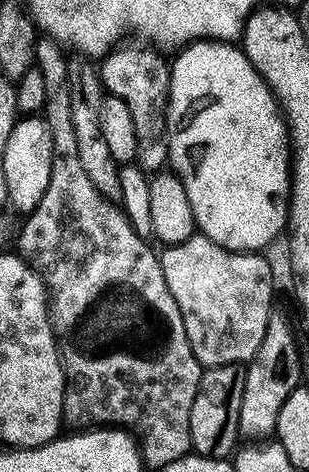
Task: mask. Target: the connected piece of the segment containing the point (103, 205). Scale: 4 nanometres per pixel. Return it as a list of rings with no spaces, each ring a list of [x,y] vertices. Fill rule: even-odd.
[[[43,37],[35,44],[34,66],[41,69],[41,77],[45,77],[45,105],[41,112],[47,120],[49,133],[53,137],[53,153],[56,155],[49,173],[49,189],[41,197],[41,201],[26,216],[23,228],[18,228],[18,254],[33,270],[43,278],[43,284],[49,288],[49,310],[51,312],[51,328],[55,334],[55,344],[59,347],[59,358],[63,365],[63,423],[71,429],[94,429],[96,427],[113,427],[128,432],[139,447],[184,447],[191,451],[189,437],[189,409],[193,409],[193,397],[197,397],[199,378],[203,376],[204,368],[200,367],[193,353],[181,313],[173,295],[169,293],[169,285],[165,285],[163,270],[159,264],[159,255],[147,248],[148,244],[140,240],[135,230],[127,221],[127,216],[112,200],[107,199],[97,189],[93,189],[93,181],[81,169],[81,161],[77,161],[77,137],[73,133],[73,109],[69,105],[69,89],[67,88],[67,59],[64,48],[54,39]]]

